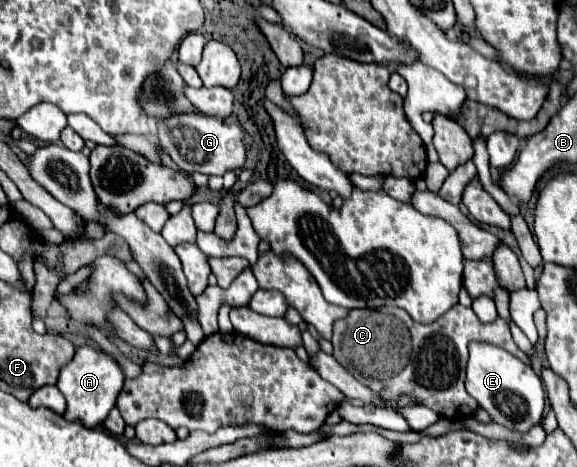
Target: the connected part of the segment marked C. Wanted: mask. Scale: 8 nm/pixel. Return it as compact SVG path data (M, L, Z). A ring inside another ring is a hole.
M454 305L440 319L430 325L416 323L404 309L380 307L380 309L354 309L346 319L334 323L334 357L344 365L358 381L368 385L372 391L382 393L386 399L394 399L402 393L422 399L422 405L438 411L442 417L452 421L462 421L474 413L478 403L464 389L464 373L468 363L468 343L484 341L498 345L526 365L532 365L530 357L524 355L512 335L510 327L496 319L490 325L478 323L472 309ZM408 333L412 339L412 349L408 355Z

